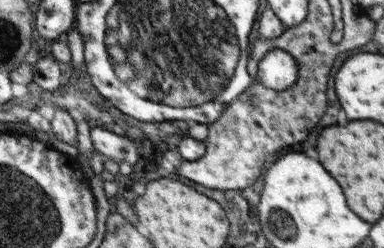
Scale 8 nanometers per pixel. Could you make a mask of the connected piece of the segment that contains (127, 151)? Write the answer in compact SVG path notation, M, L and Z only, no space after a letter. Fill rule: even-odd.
M96 126L91 129L91 140L98 153L108 159L114 159L118 163L127 160L131 166L138 161L138 151L127 135L120 136L103 126Z

